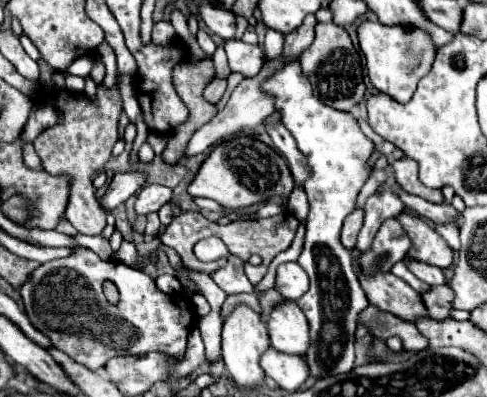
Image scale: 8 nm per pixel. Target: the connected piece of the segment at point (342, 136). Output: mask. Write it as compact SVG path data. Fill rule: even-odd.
M267 32L265 36L265 60L283 60L279 68L261 84L261 90L275 98L275 110L281 114L281 122L297 140L301 154L307 158L311 176L305 180L305 192L309 198L307 236L305 248L297 264L307 272L311 288L297 300L297 306L309 320L311 344L305 354L311 376L327 378L345 374L353 368L355 352L355 328L359 314L369 306L367 296L359 284L357 272L351 264L351 254L345 252L339 234L343 220L353 212L359 188L369 178L367 160L375 150L373 142L361 132L357 120L349 112L337 112L321 104L311 90L309 80L303 76L297 58L283 56L285 36L281 32Z

